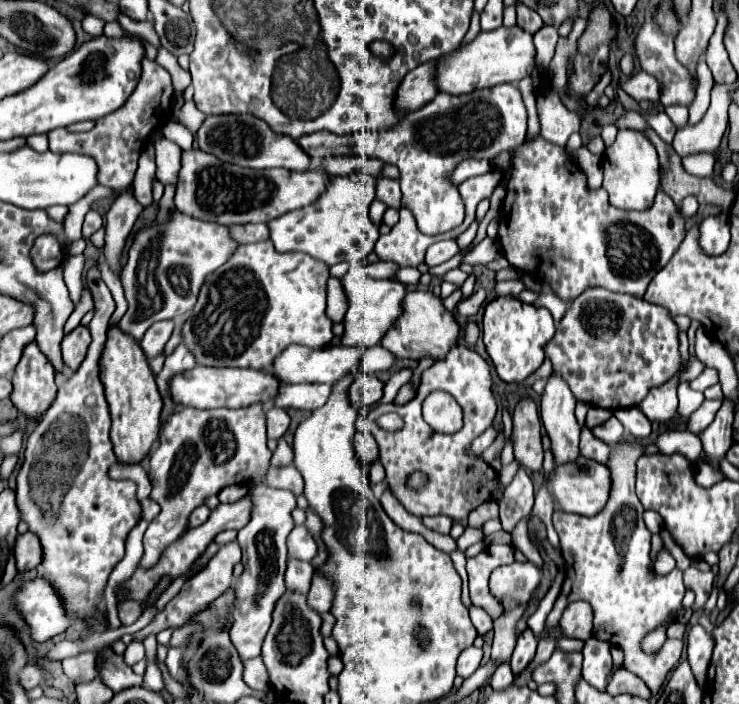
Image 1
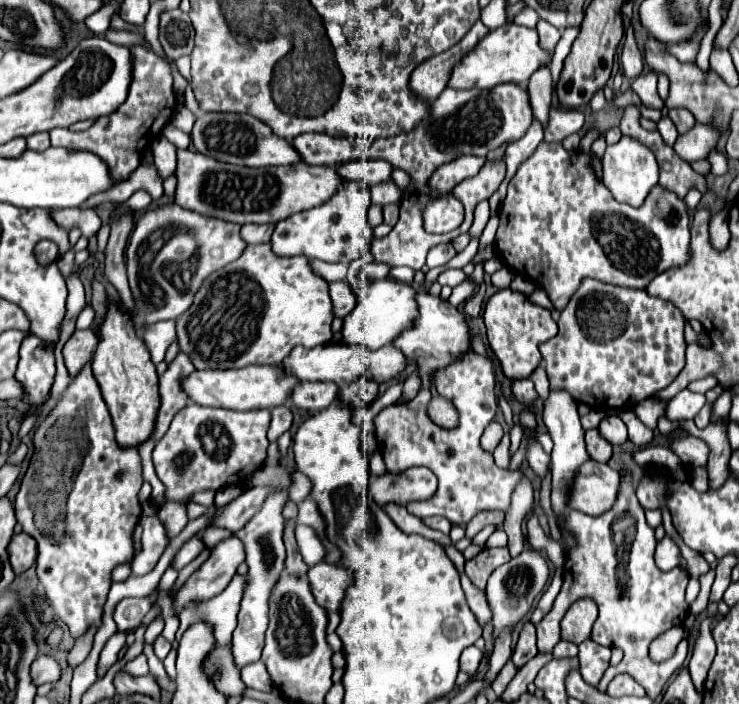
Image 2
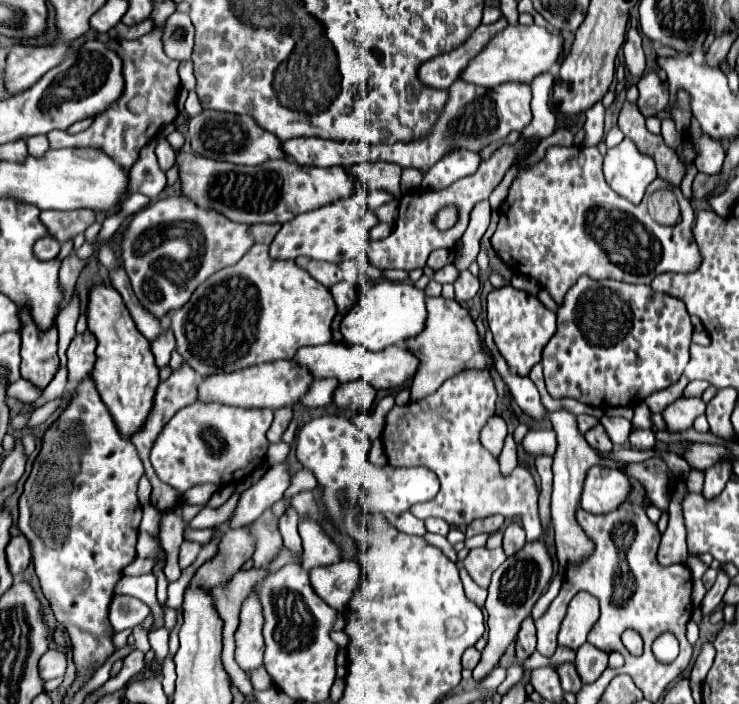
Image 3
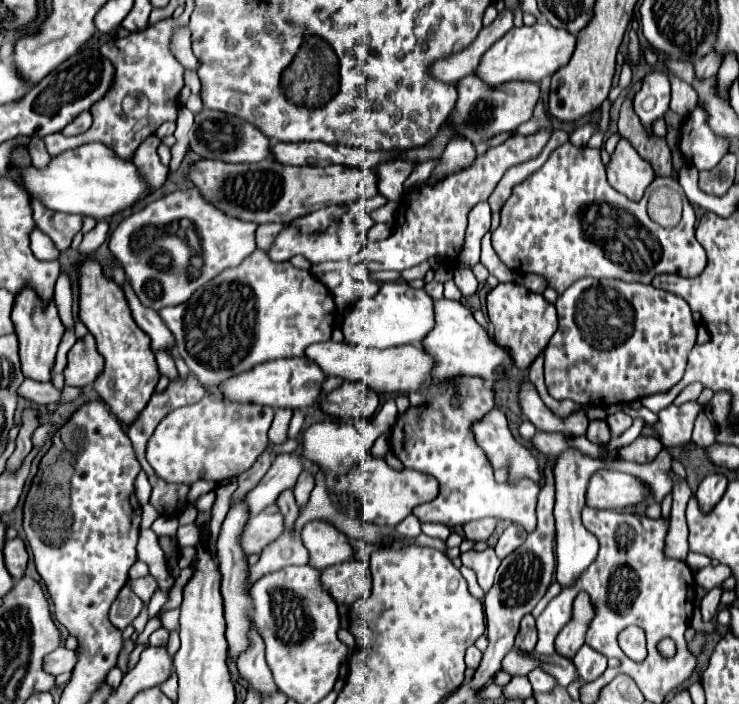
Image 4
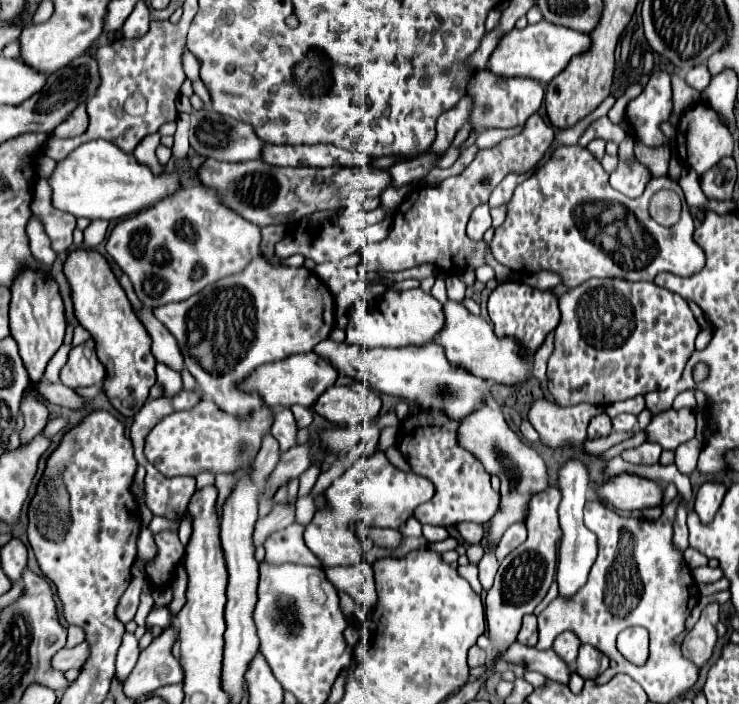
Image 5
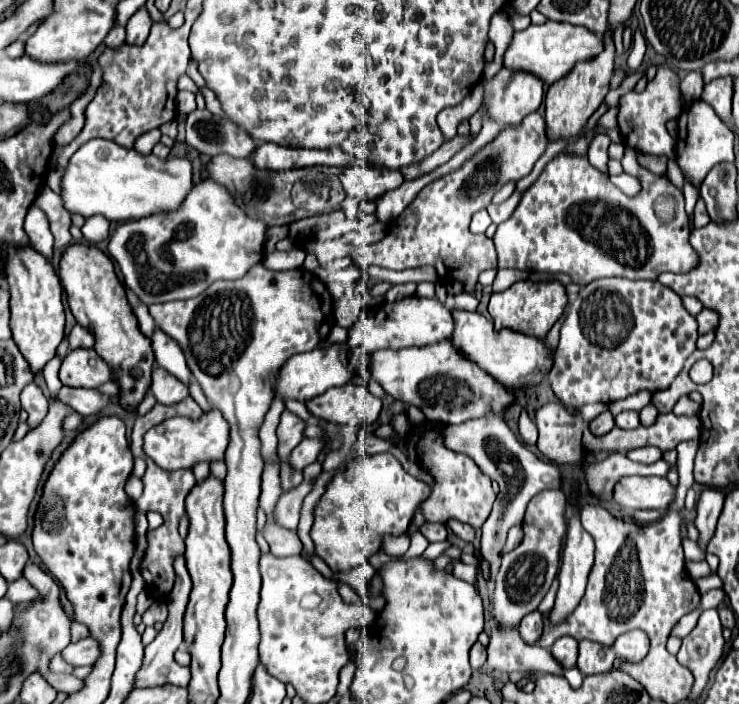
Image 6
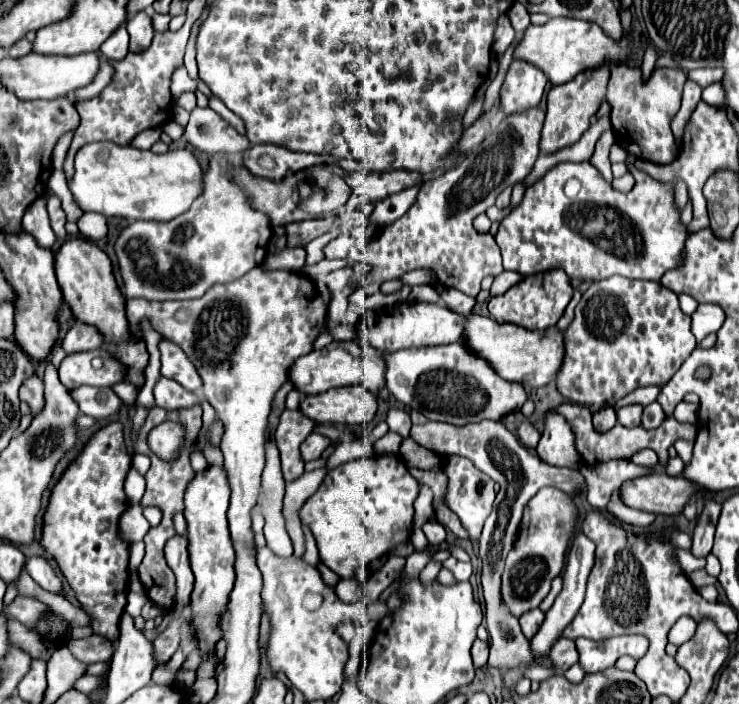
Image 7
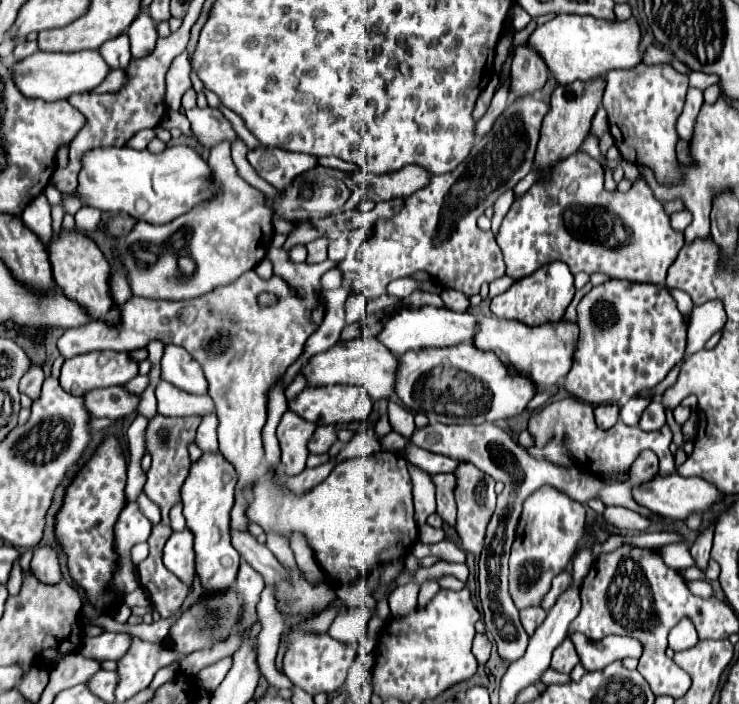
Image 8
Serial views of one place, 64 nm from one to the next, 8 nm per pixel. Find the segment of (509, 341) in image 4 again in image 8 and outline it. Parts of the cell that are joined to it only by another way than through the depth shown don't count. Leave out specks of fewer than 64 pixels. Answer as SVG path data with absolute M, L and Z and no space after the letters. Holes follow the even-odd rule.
M550 262L540 270L536 270L534 274L516 280L504 294L492 298L490 310L498 318L518 320L528 326L542 326L546 322L558 322L564 316L564 310L572 302L572 298L574 298L574 276L570 274L568 266L564 266L564 262Z

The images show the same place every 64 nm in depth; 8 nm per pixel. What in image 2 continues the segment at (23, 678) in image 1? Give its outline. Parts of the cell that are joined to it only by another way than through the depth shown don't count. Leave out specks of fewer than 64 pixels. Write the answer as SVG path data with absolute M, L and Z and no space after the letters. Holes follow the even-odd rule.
M40 656L32 662L32 680L40 686L46 682L56 682L60 678L60 664L52 656Z

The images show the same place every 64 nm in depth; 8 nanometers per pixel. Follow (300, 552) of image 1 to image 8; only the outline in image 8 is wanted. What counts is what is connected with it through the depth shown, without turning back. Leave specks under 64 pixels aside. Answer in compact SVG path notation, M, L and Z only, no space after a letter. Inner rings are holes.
M376 452L368 458L338 462L334 466L334 474L330 474L322 484L318 484L304 496L294 496L292 492L288 492L288 488L280 486L272 474L256 482L250 490L250 496L250 506L246 510L248 520L258 522L264 530L300 530L308 538L308 544L314 550L314 558L320 564L322 572L330 576L334 584L348 584L368 574L368 570L374 566L404 558L418 538L418 526L414 522L412 506L412 480L408 478L406 460L394 452Z

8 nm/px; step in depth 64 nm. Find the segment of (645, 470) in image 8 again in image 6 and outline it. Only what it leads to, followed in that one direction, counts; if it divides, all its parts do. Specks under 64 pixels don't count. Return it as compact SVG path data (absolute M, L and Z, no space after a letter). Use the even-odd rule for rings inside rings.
M644 446L644 448L636 448L636 450L626 452L626 456L628 456L632 462L654 464L656 460L660 460L660 458L662 458L662 452L660 452L656 446Z

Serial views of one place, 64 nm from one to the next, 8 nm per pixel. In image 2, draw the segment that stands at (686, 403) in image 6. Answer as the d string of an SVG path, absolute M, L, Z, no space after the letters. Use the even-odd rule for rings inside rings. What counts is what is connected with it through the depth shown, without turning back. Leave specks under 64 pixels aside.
M708 376L708 378L702 378L702 380L696 380L696 382L690 382L690 384L688 384L688 388L690 388L692 392L706 392L706 390L714 388L716 384L718 384L718 382L716 382L716 378Z

